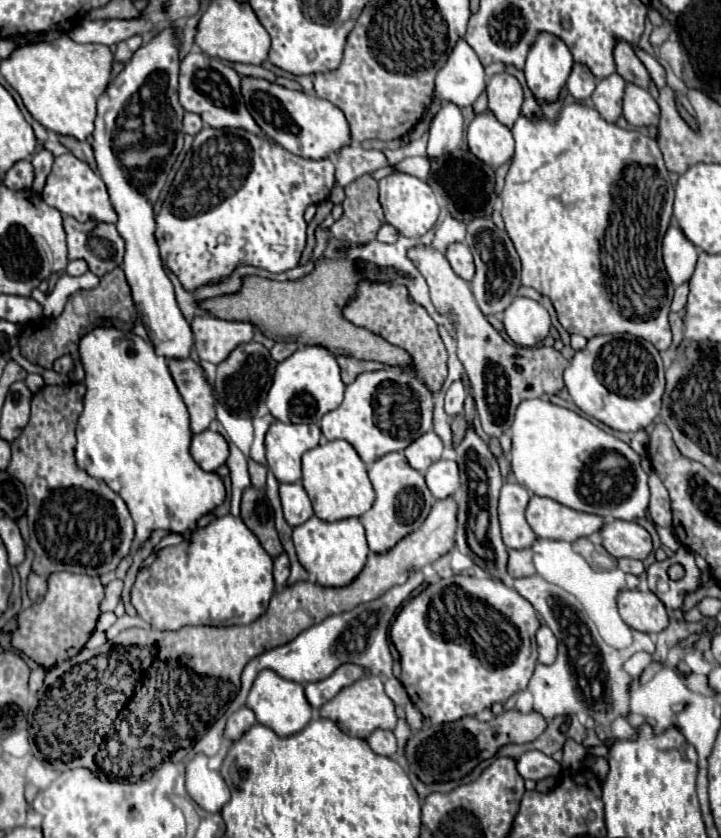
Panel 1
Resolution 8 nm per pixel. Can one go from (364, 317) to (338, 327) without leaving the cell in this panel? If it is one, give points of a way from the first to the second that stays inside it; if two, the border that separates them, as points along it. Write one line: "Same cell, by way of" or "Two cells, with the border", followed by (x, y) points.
Two cells, with the border (355, 292), (355, 296), (351, 297), (342, 308), (343, 317), (354, 326), (368, 329), (371, 333), (380, 335), (383, 338)

